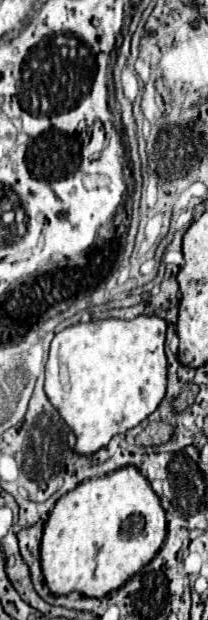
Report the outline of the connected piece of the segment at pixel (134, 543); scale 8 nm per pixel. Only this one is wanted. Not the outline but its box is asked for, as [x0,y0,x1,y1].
[41,466,167,596]

